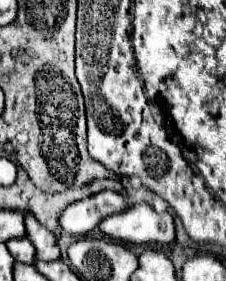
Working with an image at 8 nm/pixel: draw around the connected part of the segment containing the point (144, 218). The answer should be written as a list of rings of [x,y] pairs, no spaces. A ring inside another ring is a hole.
[[[134,205],[122,213],[110,215],[100,221],[98,231],[122,243],[172,243],[174,221],[170,213],[158,215],[150,205]]]

